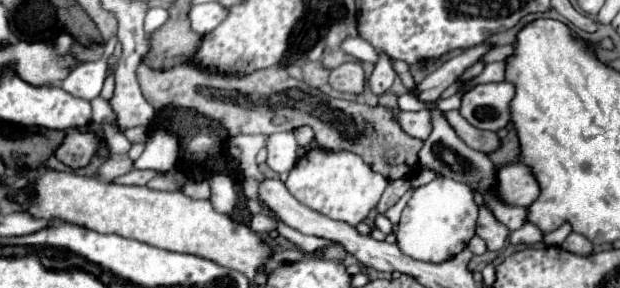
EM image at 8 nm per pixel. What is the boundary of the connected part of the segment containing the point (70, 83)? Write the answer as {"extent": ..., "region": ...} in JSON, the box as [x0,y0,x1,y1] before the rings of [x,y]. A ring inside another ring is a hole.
{"extent":[61,49,111,101],"region":[[[107,49],[105,55],[99,61],[79,65],[77,69],[73,69],[67,75],[67,79],[61,83],[61,87],[65,91],[69,91],[71,95],[93,101],[101,93],[101,87],[103,87],[105,75],[107,75],[107,59],[109,59],[109,55],[111,55],[111,49]]]}

